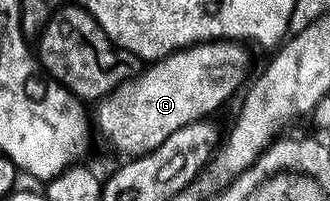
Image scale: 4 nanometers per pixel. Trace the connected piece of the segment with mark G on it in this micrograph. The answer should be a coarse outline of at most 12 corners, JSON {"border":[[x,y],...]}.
{"border":[[200,42],[97,103],[123,159],[209,119],[245,83],[237,42]]}

